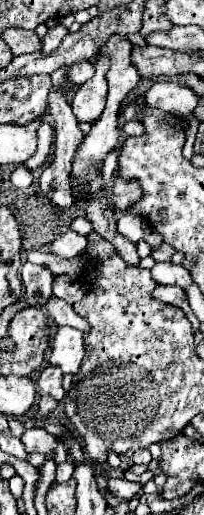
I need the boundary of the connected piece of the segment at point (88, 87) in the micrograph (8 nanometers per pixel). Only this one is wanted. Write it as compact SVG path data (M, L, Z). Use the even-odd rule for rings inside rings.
M103 54L101 58L95 60L93 66L95 66L93 78L83 86L79 86L79 90L71 100L73 114L79 118L79 122L95 122L105 108L105 98L107 98L105 74L109 72L109 56Z

